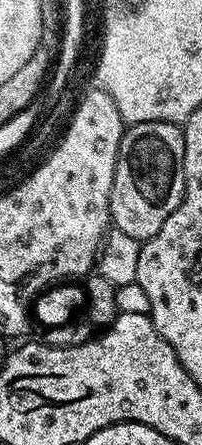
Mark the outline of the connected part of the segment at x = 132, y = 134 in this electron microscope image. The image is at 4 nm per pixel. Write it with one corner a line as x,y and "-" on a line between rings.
148,121
126,128
119,143
115,179
109,196
109,219
116,232
144,243
167,223
167,215
171,215
183,199
184,150
184,132
172,121

